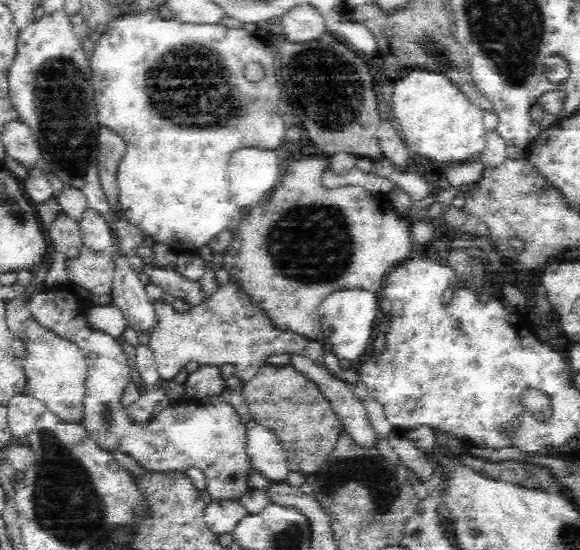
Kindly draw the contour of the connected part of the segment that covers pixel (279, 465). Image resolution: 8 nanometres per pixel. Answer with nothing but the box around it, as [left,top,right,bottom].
[247,423,291,485]

